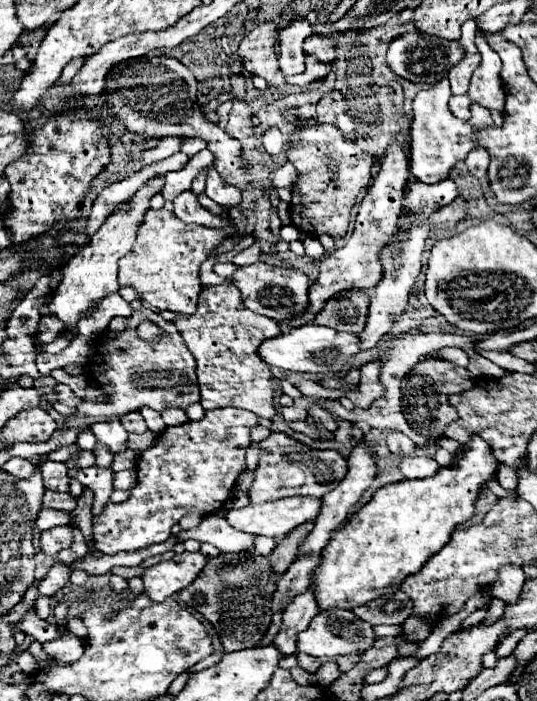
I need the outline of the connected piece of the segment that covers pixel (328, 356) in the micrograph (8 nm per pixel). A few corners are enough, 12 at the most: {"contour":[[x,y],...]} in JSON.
{"contour":[[304,324],[262,342],[258,356],[290,372],[338,374],[356,334]]}

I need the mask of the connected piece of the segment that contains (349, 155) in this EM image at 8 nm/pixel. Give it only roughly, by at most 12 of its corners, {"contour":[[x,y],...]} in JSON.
{"contour":[[334,124],[289,141],[292,224],[346,236],[374,160]]}

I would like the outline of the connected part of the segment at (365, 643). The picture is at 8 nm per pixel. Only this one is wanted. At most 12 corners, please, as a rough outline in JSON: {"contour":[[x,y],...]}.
{"contour":[[352,610],[320,612],[298,634],[314,658],[362,654],[374,626]]}

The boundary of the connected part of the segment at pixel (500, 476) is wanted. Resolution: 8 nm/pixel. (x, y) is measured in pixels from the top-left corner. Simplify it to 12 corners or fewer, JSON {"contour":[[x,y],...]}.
{"contour":[[500,464],[497,480],[506,490],[516,490],[516,470]]}

